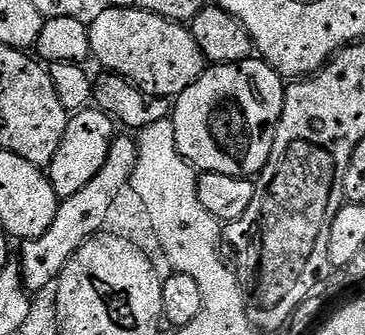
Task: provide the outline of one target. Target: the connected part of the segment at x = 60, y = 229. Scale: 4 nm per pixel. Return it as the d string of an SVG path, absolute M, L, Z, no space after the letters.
M115 137L109 148L109 156L105 160L105 168L101 168L101 172L97 172L97 176L93 176L93 180L89 180L89 184L85 184L81 192L76 192L74 196L60 201L57 216L53 224L49 224L49 232L45 232L40 238L32 238L22 243L21 269L23 282L28 291L43 290L47 285L50 287L58 279L65 264L69 264L72 256L106 227L109 220L109 208L114 198L122 190L128 189L133 176L133 168L137 168L138 147L139 143L134 137Z

